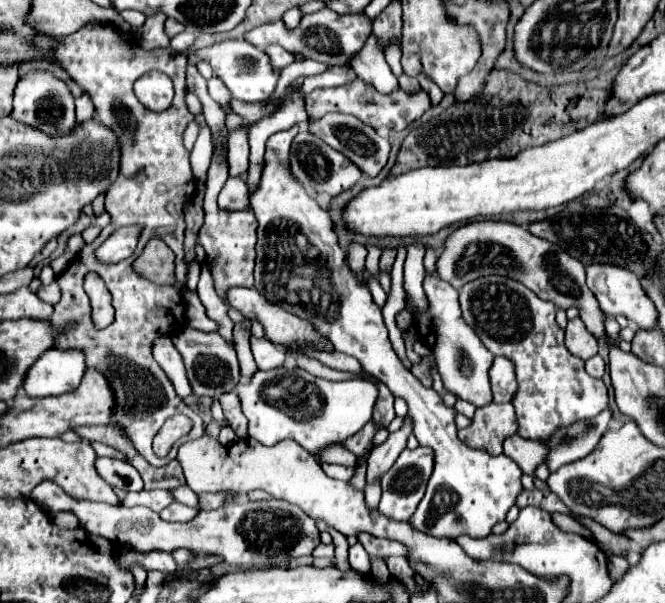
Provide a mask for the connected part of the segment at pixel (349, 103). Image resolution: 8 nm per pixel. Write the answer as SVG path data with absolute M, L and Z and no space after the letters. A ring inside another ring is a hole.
M356 79L350 85L344 87L334 87L334 89L316 89L314 93L310 93L310 119L320 119L324 117L324 113L348 113L358 117L364 125L370 125L372 129L378 127L390 127L394 131L402 131L406 129L412 121L416 121L424 111L430 109L430 97L420 91L416 95L408 95L402 89L392 93L392 95L380 95L374 87L364 85L360 79Z

